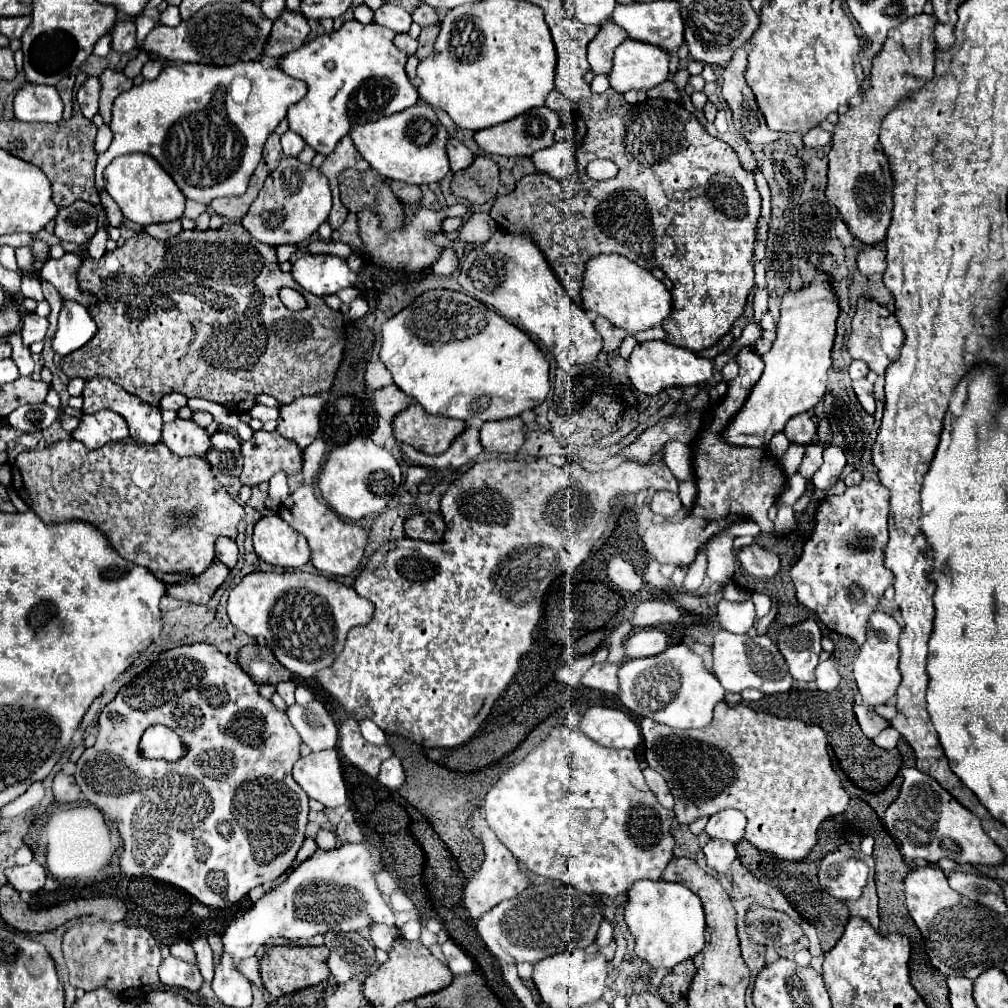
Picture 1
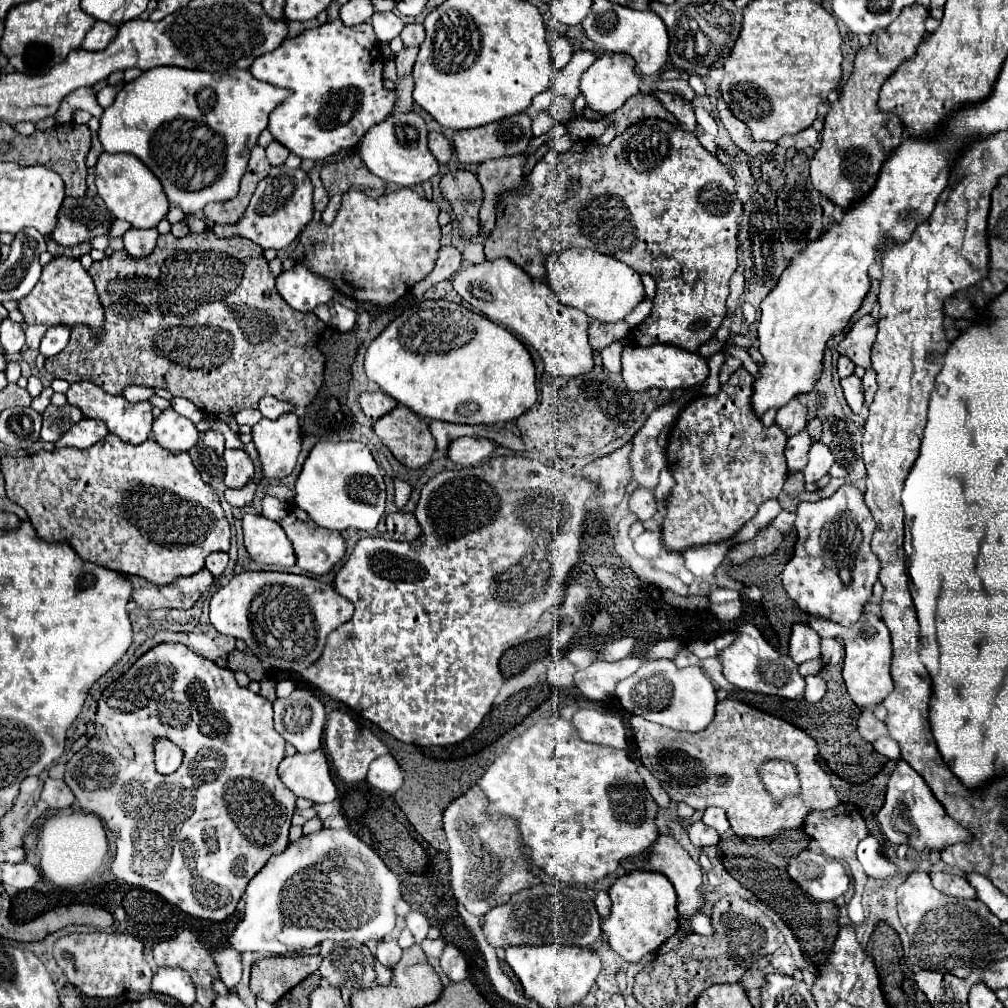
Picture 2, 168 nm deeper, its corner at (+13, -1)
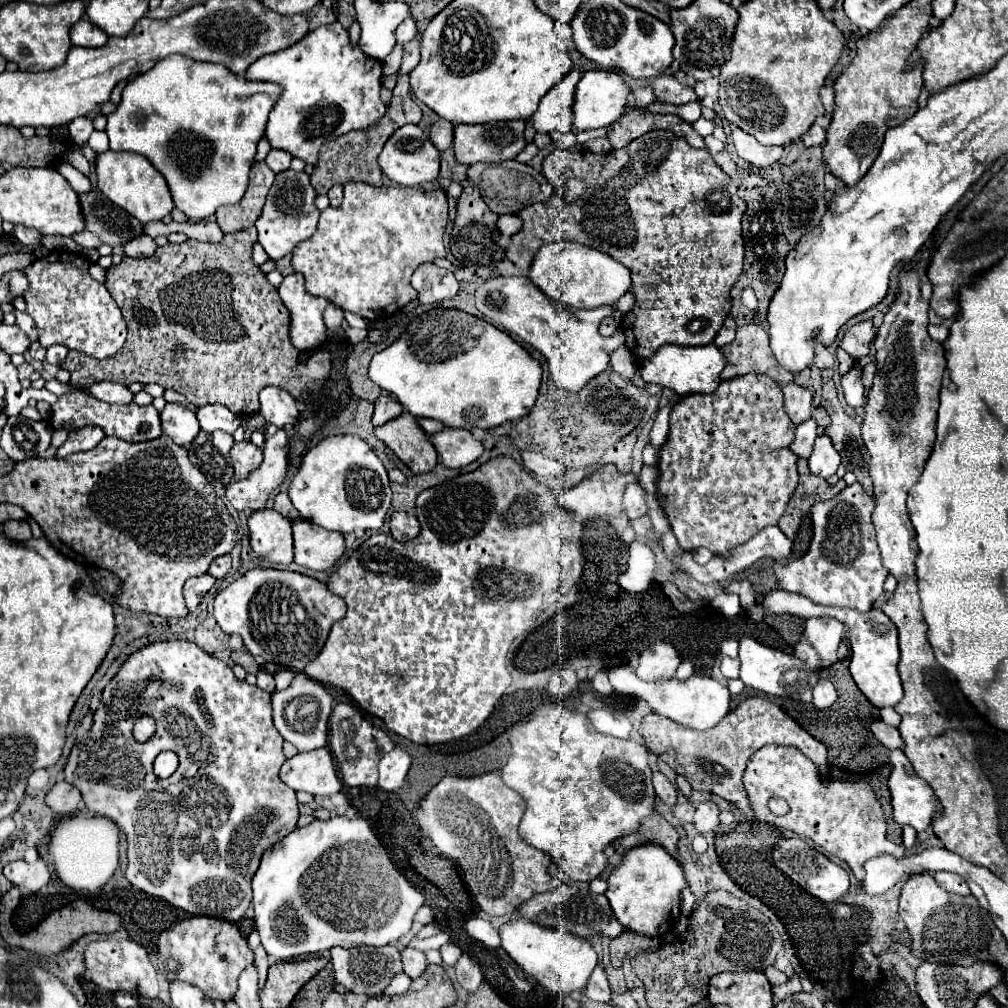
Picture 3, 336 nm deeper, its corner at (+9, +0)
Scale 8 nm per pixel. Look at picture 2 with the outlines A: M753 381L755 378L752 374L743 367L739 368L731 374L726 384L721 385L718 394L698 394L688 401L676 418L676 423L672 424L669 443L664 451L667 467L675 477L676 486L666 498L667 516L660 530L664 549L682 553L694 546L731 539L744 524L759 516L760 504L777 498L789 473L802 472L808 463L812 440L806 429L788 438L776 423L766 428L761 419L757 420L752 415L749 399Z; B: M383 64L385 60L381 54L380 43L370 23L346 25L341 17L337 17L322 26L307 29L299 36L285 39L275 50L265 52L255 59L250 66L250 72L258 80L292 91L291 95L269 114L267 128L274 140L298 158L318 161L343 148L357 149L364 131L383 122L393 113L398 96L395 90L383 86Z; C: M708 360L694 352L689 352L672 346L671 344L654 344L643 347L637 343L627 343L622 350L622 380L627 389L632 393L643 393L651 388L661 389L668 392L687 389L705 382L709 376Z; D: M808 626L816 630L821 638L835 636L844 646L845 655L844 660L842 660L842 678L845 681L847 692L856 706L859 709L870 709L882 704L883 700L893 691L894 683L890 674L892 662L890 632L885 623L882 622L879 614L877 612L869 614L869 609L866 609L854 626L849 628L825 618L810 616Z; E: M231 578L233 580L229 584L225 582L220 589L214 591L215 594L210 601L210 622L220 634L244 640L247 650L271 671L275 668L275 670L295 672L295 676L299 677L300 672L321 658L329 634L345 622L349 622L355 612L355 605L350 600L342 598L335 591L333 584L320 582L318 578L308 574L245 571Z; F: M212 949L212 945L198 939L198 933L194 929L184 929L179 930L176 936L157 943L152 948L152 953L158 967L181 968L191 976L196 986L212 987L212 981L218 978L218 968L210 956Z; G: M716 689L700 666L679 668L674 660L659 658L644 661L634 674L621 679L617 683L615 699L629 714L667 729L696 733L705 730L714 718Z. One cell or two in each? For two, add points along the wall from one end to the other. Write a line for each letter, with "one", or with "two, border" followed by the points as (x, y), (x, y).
A: two, border (788, 438), (783, 452), (786, 468), (789, 472)
B: one
C: one
D: one
E: one
F: one
G: one

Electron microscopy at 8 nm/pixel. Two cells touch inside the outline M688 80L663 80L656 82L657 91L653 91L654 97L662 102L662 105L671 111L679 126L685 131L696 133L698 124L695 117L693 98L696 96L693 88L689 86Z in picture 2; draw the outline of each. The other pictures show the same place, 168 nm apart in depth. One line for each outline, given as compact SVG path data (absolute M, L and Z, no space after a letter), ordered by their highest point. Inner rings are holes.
M659 78L656 82L656 87L658 88L658 91L676 94L676 96L680 96L685 100L692 101L696 96L696 92L694 92L693 88L689 86L690 84L687 81L688 80L684 79L663 80Z
M653 91L656 99L662 102L662 105L671 111L679 126L683 126L685 131L696 133L696 125L698 124L695 117L694 106L692 101L685 100L676 94L668 92Z

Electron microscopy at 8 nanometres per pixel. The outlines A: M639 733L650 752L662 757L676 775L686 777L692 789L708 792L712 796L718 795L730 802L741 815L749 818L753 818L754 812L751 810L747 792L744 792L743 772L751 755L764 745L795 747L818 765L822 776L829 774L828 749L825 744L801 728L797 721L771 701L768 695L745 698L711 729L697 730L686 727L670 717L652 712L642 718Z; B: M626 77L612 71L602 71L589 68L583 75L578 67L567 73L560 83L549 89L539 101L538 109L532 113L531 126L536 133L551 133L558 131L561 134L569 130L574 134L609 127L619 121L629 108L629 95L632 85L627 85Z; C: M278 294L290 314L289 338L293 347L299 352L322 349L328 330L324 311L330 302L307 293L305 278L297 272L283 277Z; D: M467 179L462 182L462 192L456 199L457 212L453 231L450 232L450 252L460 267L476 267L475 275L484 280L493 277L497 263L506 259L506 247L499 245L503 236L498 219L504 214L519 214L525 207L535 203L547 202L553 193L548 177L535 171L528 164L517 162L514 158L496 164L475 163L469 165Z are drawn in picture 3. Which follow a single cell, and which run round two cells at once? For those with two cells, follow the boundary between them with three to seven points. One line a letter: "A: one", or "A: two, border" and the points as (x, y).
A: one
B: two, border (582, 75), (574, 88), (573, 100), (571, 102), (570, 130)
C: one
D: two, border (467, 178), (477, 187), (482, 200), (494, 212), (500, 215)

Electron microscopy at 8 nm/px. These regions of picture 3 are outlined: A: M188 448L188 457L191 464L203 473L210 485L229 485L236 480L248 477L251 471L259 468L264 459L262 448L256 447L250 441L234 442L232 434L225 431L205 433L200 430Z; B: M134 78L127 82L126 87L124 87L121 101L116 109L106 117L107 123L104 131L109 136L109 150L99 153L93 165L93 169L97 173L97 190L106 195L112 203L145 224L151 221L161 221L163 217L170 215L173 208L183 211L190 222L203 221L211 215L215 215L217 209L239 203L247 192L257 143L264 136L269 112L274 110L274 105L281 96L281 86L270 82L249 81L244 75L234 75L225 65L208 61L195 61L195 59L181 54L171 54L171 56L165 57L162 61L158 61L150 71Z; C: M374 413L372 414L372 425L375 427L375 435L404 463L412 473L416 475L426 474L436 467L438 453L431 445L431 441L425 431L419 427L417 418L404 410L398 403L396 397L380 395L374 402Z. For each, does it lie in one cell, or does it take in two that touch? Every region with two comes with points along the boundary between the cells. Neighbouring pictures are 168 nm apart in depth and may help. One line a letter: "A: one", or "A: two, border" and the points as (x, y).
A: two, border (234, 442), (229, 452), (229, 462), (235, 480)
B: two, border (109, 149), (130, 151), (144, 156), (162, 176), (174, 207)
C: two, border (405, 411), (390, 420), (375, 428)

